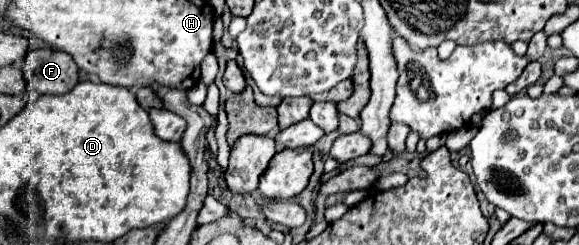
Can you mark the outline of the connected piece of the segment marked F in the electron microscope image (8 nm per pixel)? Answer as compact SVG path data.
M56 49L28 51L22 61L22 73L28 87L36 89L40 95L62 95L78 83L76 63L68 57L68 53Z

